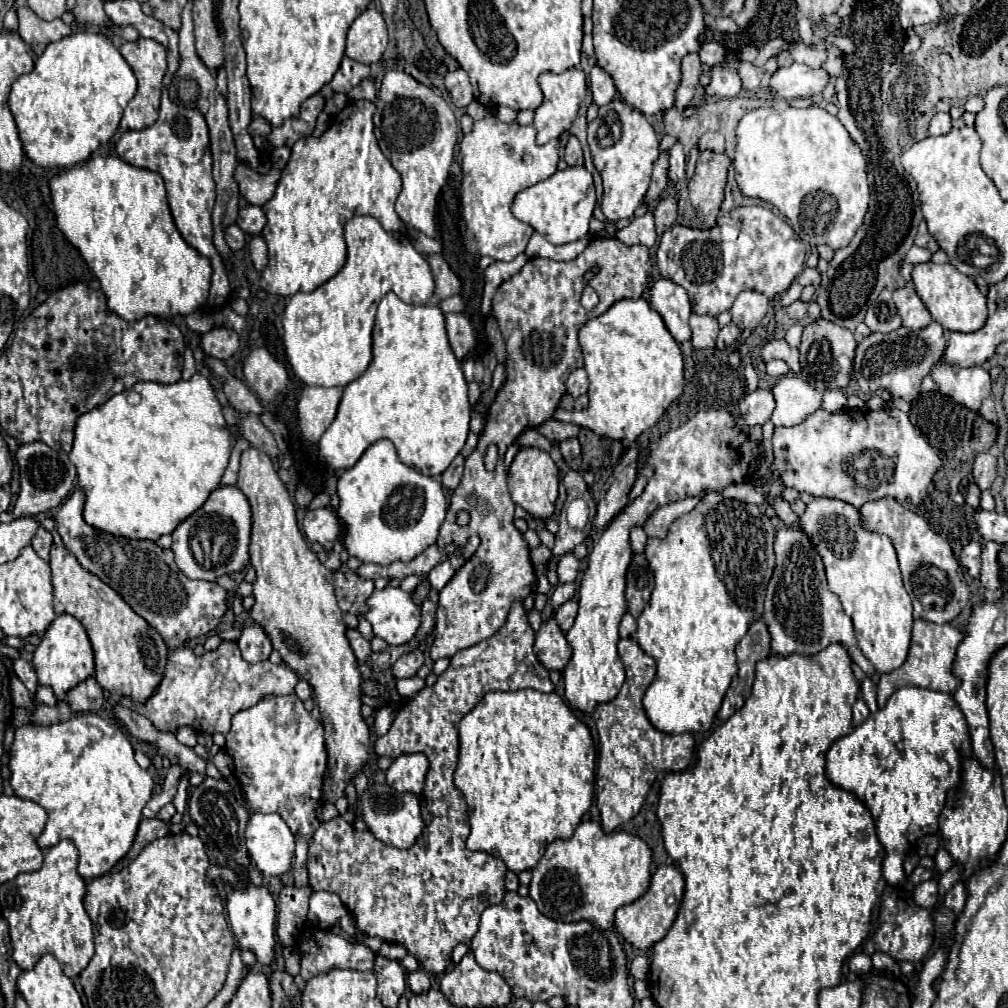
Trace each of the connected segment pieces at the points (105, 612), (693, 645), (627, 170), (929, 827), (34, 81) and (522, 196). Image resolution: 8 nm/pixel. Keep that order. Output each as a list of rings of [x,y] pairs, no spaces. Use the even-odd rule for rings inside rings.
[[[64,545],[52,547],[50,569],[54,611],[56,615],[68,613],[84,625],[94,649],[94,677],[100,687],[118,697],[130,697],[134,703],[146,703],[160,685],[168,663],[168,647],[164,639],[140,615],[136,615],[114,589],[102,583],[96,575],[84,571]]]
[[[708,491],[690,513],[670,525],[664,539],[648,539],[646,559],[654,573],[654,589],[637,619],[632,639],[658,667],[656,679],[644,695],[646,715],[656,729],[664,733],[704,733],[712,727],[722,697],[738,673],[734,647],[746,635],[750,623],[762,617],[766,585],[774,569],[774,537],[776,529],[758,505],[724,499],[718,491]]]
[[[610,101],[600,107],[598,117],[588,123],[588,145],[594,159],[594,167],[600,171],[604,195],[602,213],[608,221],[630,219],[642,205],[650,185],[652,165],[658,159],[658,137],[646,117],[624,101]],[[620,131],[620,139],[616,139]]]
[[[922,687],[898,689],[886,707],[872,713],[850,735],[836,739],[828,749],[828,779],[854,793],[872,813],[878,839],[886,849],[882,875],[888,885],[906,881],[902,861],[916,839],[938,831],[938,815],[948,793],[962,783],[962,751],[972,755],[972,741],[954,697]]]
[[[78,31],[70,37],[64,37],[62,41],[50,43],[44,49],[44,53],[36,59],[34,71],[14,81],[8,103],[28,159],[40,167],[66,169],[88,159],[100,145],[106,145],[114,137],[122,111],[134,95],[136,77],[112,41],[100,33]]]
[[[566,167],[564,171],[556,171],[552,177],[520,191],[514,197],[512,215],[522,223],[532,225],[550,243],[564,245],[588,235],[588,223],[592,219],[594,205],[596,193],[590,171],[586,167]]]

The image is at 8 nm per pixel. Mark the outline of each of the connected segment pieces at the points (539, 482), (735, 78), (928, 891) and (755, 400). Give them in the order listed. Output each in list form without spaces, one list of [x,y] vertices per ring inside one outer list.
[[[522,447],[508,471],[508,491],[512,495],[512,501],[532,513],[534,519],[546,519],[554,513],[554,503],[558,499],[558,469],[550,457],[550,453],[536,449],[536,447]]]
[[[714,65],[712,69],[712,81],[706,85],[706,95],[716,97],[736,97],[742,89],[740,75],[732,69],[726,69],[724,65]]]
[[[932,877],[930,881],[924,881],[920,885],[916,885],[914,889],[914,901],[924,907],[924,909],[932,909],[936,903],[936,895],[938,895],[938,879]]]
[[[772,387],[756,389],[754,393],[750,393],[742,399],[738,423],[740,425],[762,425],[770,419],[774,405],[776,403],[772,399]]]

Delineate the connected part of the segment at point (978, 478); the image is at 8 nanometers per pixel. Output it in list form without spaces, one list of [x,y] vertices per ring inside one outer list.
[[[980,453],[980,455],[976,455],[972,477],[974,477],[974,483],[982,491],[988,489],[992,485],[994,477],[996,477],[996,457],[992,453]]]

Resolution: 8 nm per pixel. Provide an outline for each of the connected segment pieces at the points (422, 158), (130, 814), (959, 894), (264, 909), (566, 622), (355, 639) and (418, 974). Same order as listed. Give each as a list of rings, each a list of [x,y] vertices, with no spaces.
[[[388,69],[376,97],[374,135],[382,153],[388,153],[392,167],[402,177],[402,191],[396,201],[398,217],[406,227],[436,237],[436,199],[450,175],[454,145],[458,141],[458,125],[450,105],[402,69]]]
[[[94,713],[74,715],[58,725],[24,725],[16,729],[14,743],[10,747],[10,783],[20,799],[30,799],[42,805],[48,813],[48,823],[38,837],[38,847],[48,849],[62,839],[70,839],[82,853],[82,867],[78,873],[84,881],[106,875],[132,847],[142,809],[152,797],[154,781],[136,761],[128,737],[116,727]]]
[[[958,881],[944,897],[944,903],[958,915],[962,909],[964,909],[964,903],[966,903],[966,885],[962,881]]]
[[[246,885],[246,889],[232,889],[226,899],[228,919],[234,931],[234,937],[240,945],[240,949],[248,949],[256,955],[258,963],[270,965],[274,963],[274,931],[276,931],[276,903],[266,887],[254,887]]]
[[[576,599],[566,601],[566,603],[556,611],[554,619],[556,619],[558,627],[560,627],[564,633],[572,627],[572,623],[574,623],[574,619],[576,619],[576,611],[578,611],[578,601],[576,601]]]
[[[348,629],[346,635],[348,635],[348,641],[350,641],[350,645],[352,645],[352,649],[354,649],[358,661],[364,663],[364,661],[370,657],[370,653],[372,653],[370,641],[364,639],[364,637],[360,635],[360,631],[356,631],[356,629]]]
[[[414,971],[414,973],[410,973],[408,975],[408,985],[410,985],[410,989],[412,989],[412,993],[414,995],[418,995],[418,993],[424,993],[424,991],[428,991],[430,989],[430,979],[426,977],[426,973],[424,971]]]

